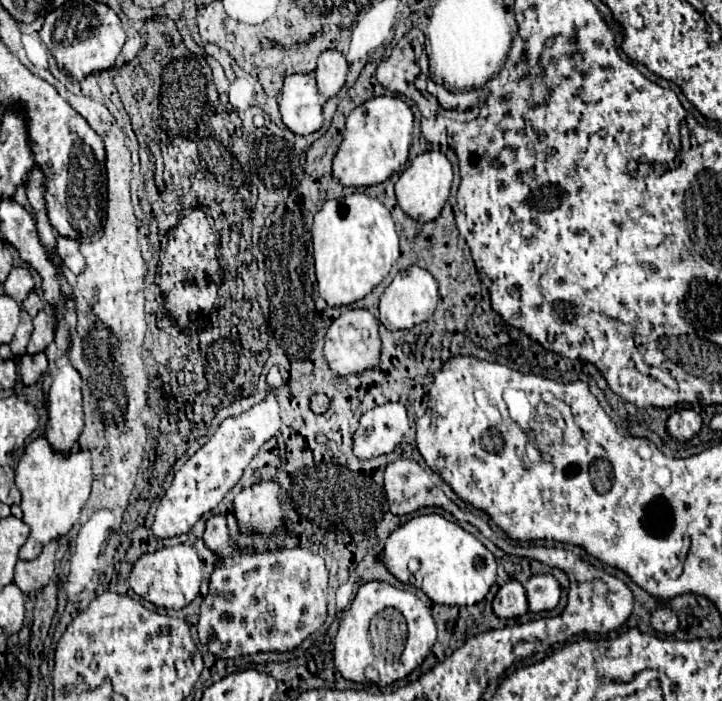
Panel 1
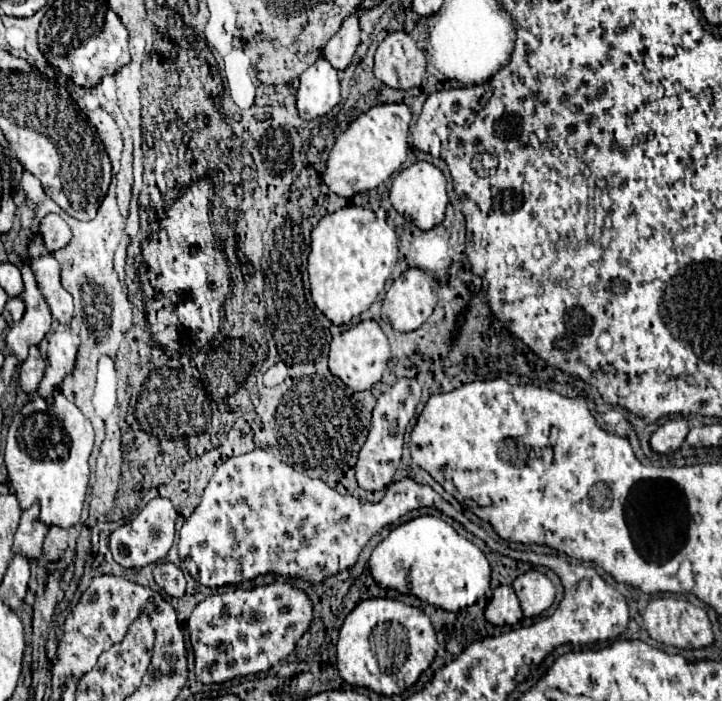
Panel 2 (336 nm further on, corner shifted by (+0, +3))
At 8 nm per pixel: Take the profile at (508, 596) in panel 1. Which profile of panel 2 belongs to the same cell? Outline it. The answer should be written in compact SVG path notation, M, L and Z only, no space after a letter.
M497 587L491 595L491 601L485 609L485 619L493 625L515 625L523 619L523 611L519 605L519 599L511 587Z

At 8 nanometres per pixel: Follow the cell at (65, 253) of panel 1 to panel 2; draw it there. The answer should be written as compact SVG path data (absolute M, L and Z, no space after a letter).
M47 215L47 217L41 221L39 235L43 237L45 247L47 247L51 253L55 253L55 251L67 247L69 241L71 241L71 229L69 229L69 225L67 225L59 215Z

